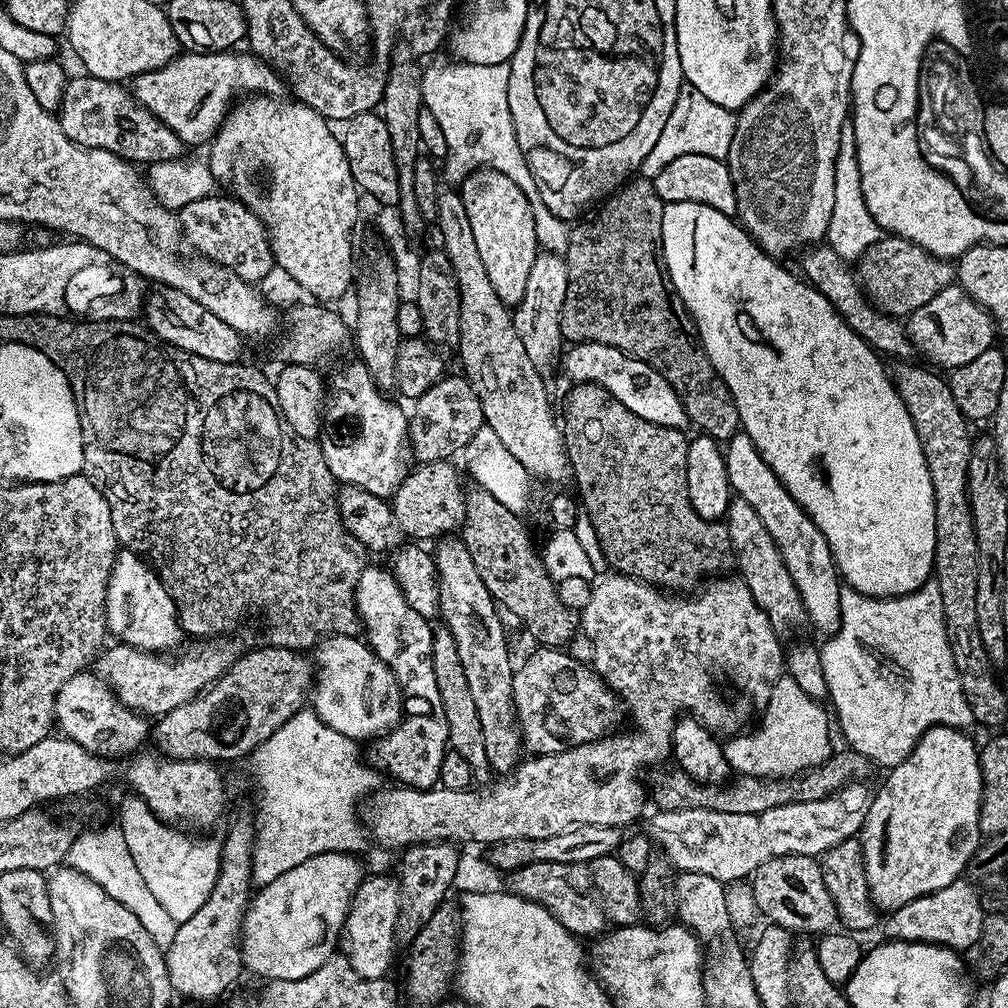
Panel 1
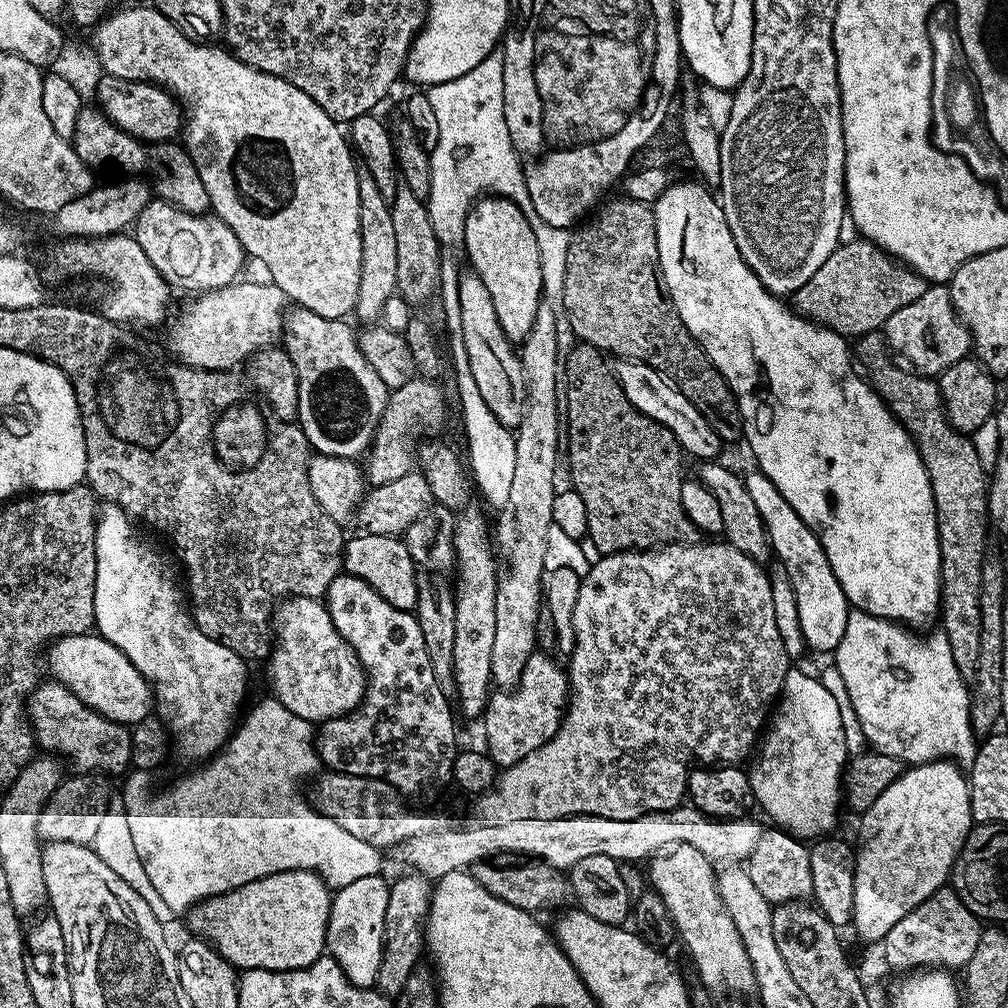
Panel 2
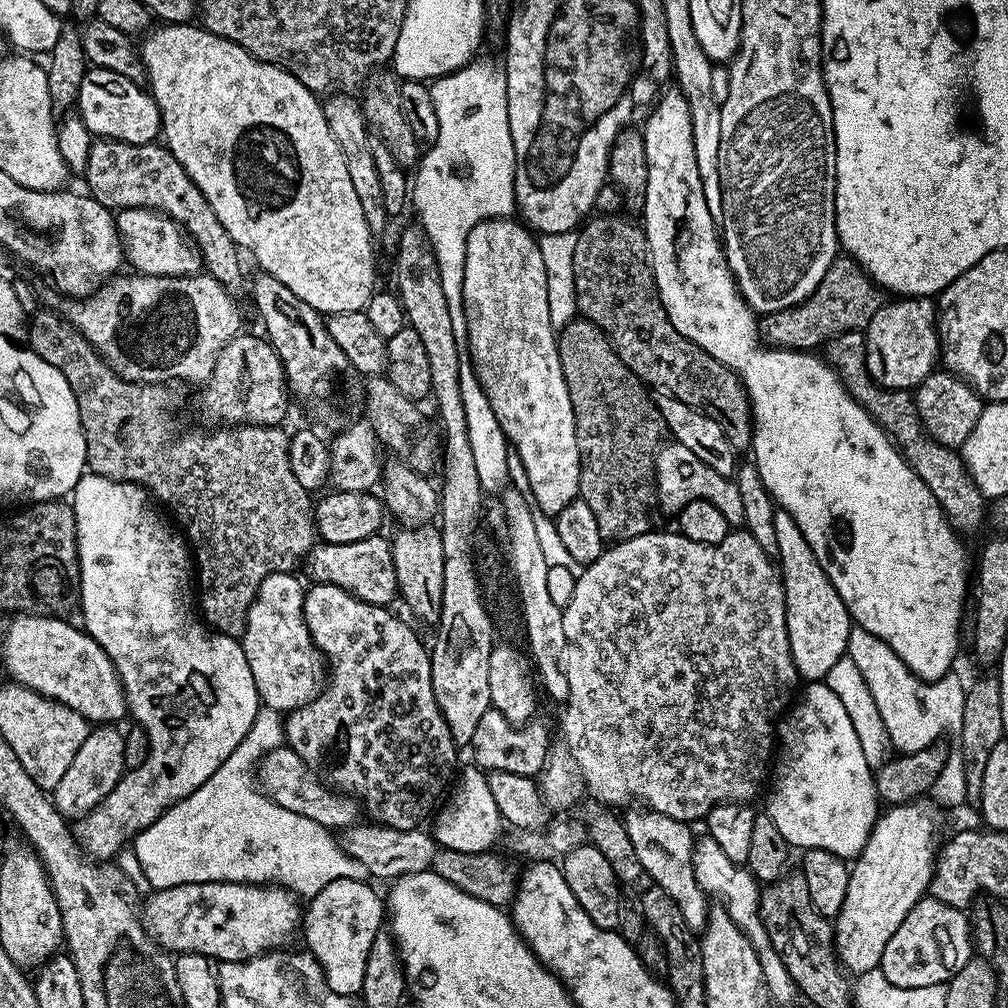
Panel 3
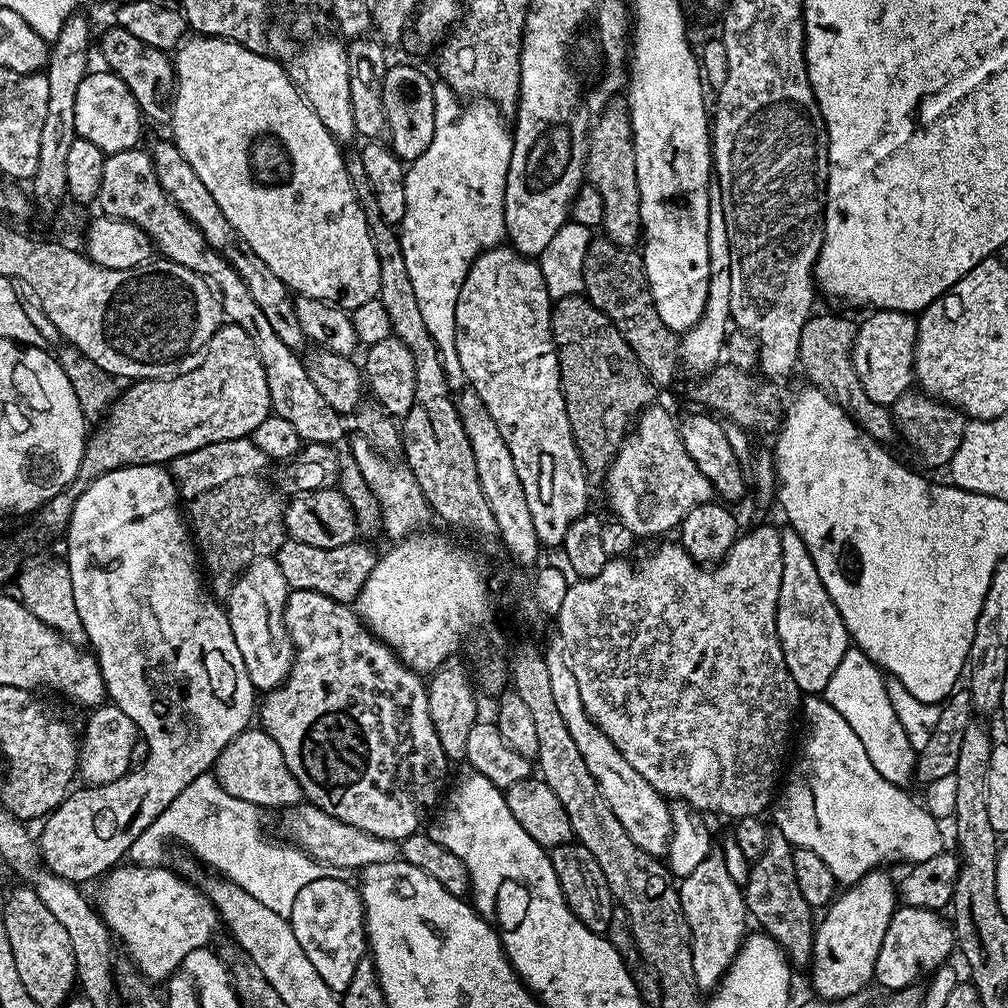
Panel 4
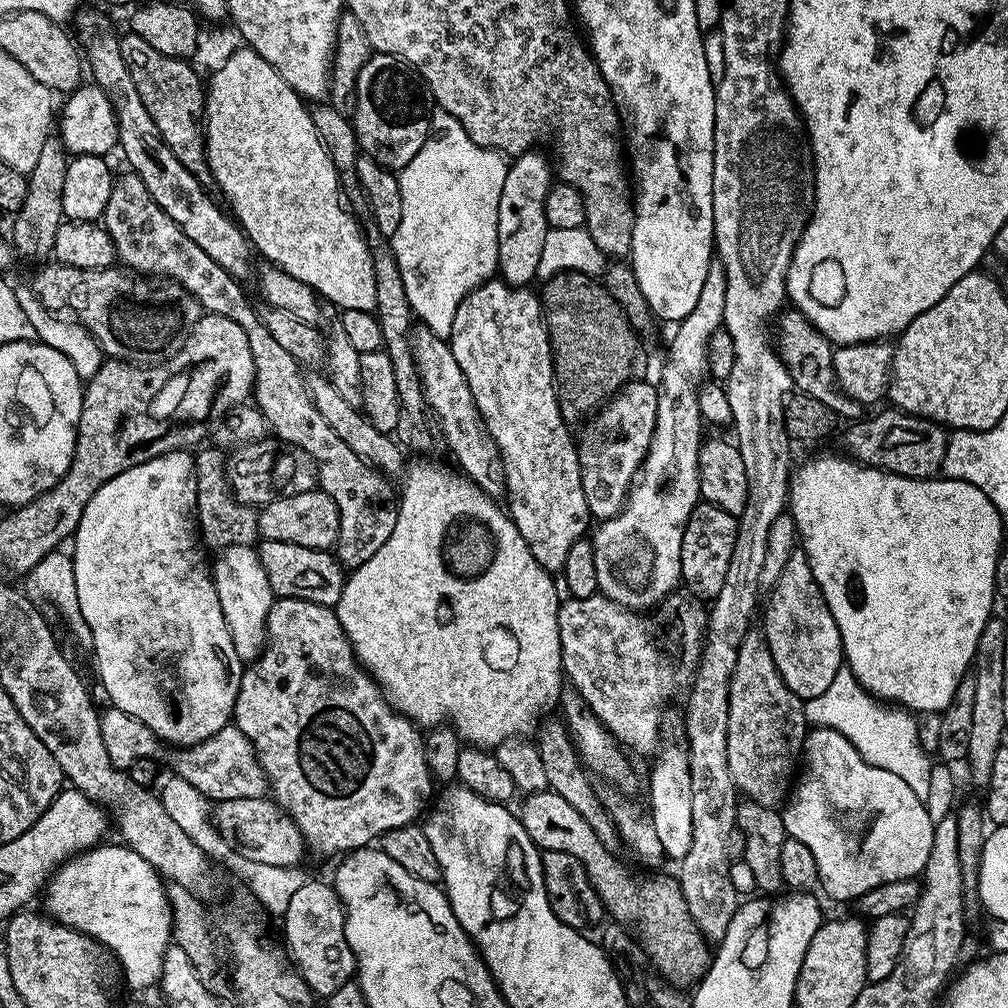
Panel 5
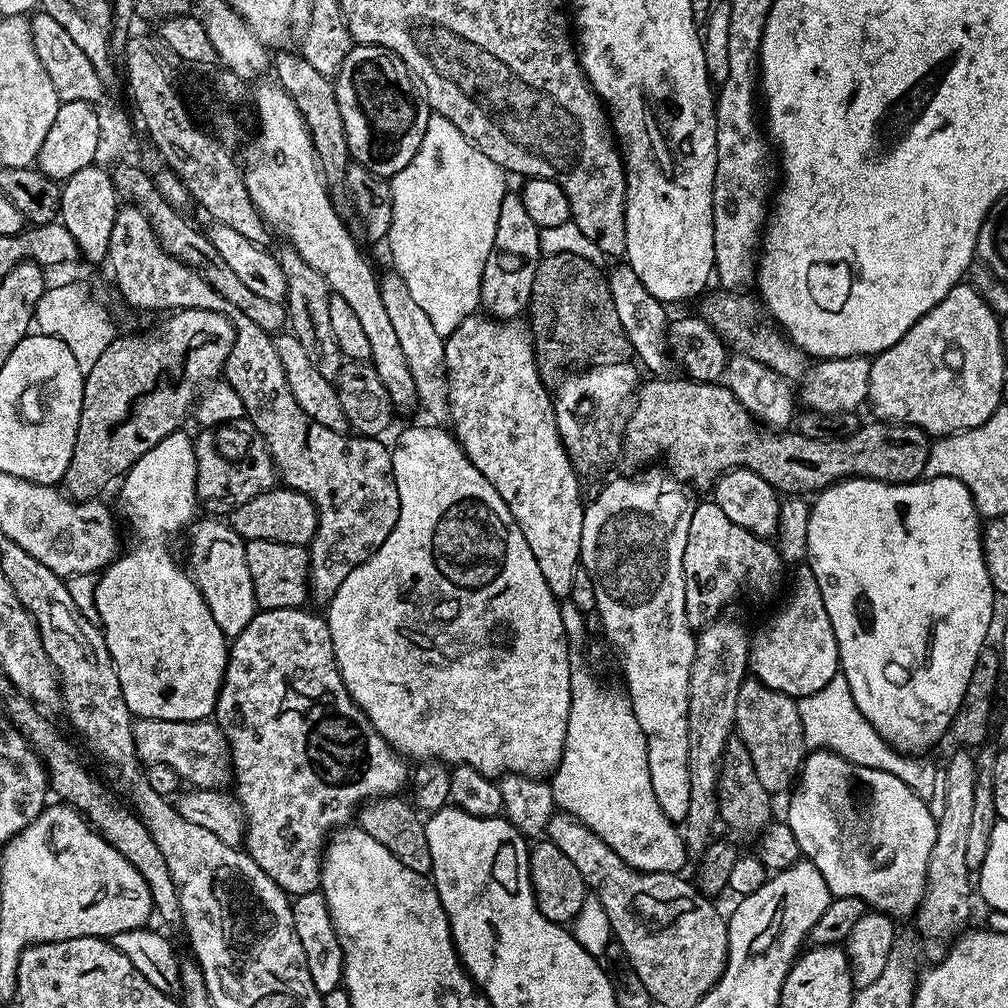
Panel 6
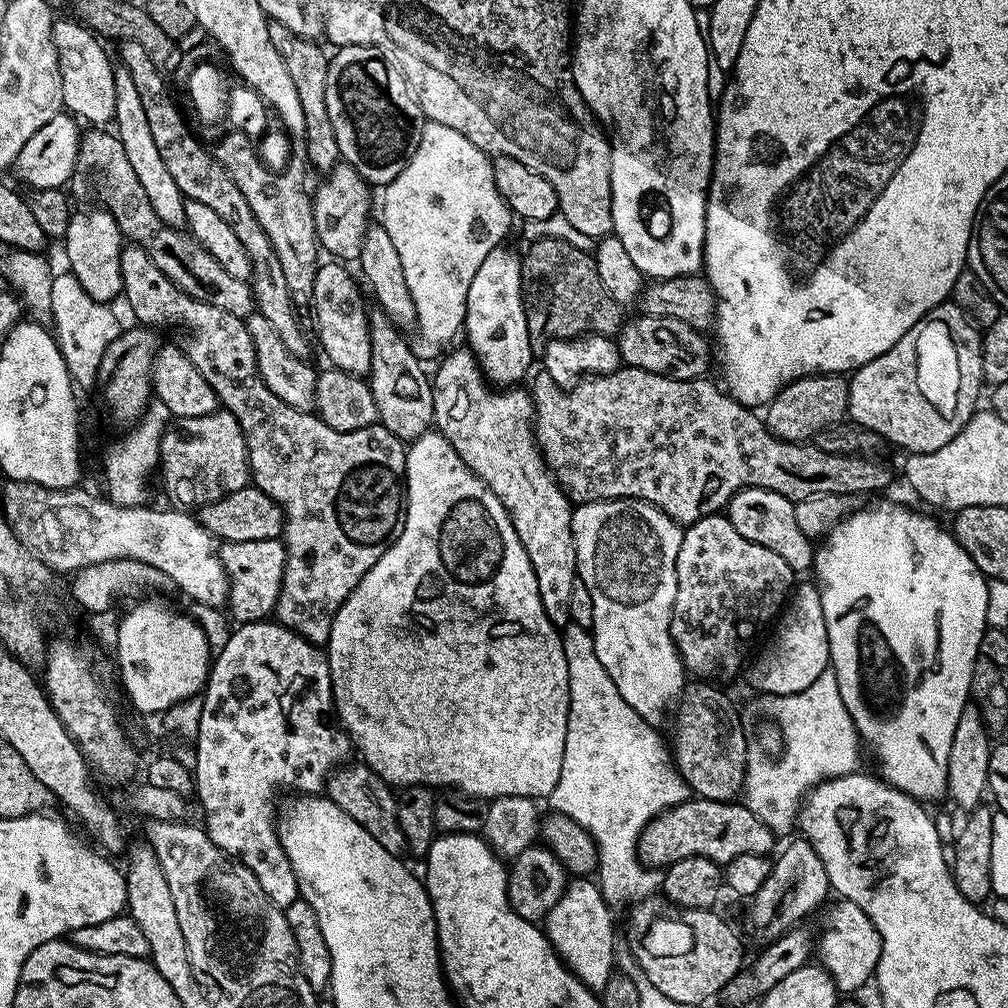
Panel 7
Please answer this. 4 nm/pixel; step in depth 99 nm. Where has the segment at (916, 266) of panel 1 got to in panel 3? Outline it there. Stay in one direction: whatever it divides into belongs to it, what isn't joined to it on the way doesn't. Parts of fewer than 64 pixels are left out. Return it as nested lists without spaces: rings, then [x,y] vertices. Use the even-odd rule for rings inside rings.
[[[847,254],[837,255],[826,278],[818,282],[818,290],[810,294],[802,303],[793,308],[778,310],[763,321],[762,336],[769,345],[793,350],[816,350],[816,347],[827,345],[828,341],[847,332],[859,332],[867,328],[870,318],[886,302],[885,293],[880,285],[860,267],[857,260]]]

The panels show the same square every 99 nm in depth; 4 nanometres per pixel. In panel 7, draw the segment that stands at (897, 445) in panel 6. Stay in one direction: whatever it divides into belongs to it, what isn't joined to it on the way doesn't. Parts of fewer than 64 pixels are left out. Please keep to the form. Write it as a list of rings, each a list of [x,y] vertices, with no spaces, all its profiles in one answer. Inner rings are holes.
[[[621,366],[614,372],[607,372],[604,376],[591,375],[581,378],[565,390],[554,382],[554,378],[547,374],[540,377],[530,387],[532,406],[534,409],[534,431],[536,444],[540,454],[547,464],[549,472],[555,476],[561,490],[568,495],[573,505],[589,504],[595,500],[647,500],[655,508],[665,512],[671,520],[681,526],[698,522],[707,516],[723,513],[731,502],[735,492],[744,488],[769,488],[790,501],[810,498],[810,494],[838,494],[840,496],[863,497],[863,492],[880,492],[892,484],[892,472],[880,458],[871,456],[843,456],[842,454],[826,454],[826,450],[818,450],[815,442],[797,442],[795,440],[780,440],[768,429],[768,425],[753,409],[740,404],[734,397],[728,395],[723,387],[715,388],[708,378],[699,380],[675,380],[662,374],[647,372],[641,368]]]

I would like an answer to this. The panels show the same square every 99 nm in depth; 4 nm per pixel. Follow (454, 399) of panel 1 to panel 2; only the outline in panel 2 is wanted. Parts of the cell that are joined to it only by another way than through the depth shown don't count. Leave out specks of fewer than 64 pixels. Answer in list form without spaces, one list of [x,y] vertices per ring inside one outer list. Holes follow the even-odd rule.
[[[414,376],[405,385],[393,389],[388,396],[383,416],[379,418],[374,439],[368,452],[366,478],[371,487],[388,485],[406,473],[413,471],[414,428],[418,426],[442,426],[448,416],[448,404],[443,390],[433,379]]]

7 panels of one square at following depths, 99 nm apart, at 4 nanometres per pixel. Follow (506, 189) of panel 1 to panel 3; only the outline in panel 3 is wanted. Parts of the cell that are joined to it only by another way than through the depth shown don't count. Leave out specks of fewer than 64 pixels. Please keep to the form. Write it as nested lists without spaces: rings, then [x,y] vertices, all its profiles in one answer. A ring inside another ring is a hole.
[[[519,219],[483,220],[478,222],[478,226],[474,226],[470,230],[470,234],[466,238],[466,270],[462,278],[462,298],[464,299],[466,330],[468,331],[468,353],[471,356],[476,376],[489,398],[490,406],[493,407],[502,430],[505,432],[505,438],[514,449],[515,459],[517,456],[520,459],[521,466],[524,467],[524,476],[528,479],[529,489],[527,488],[527,491],[530,493],[535,507],[545,515],[555,518],[560,511],[580,495],[580,451],[578,450],[578,438],[574,426],[574,406],[570,406],[570,390],[566,390],[566,378],[562,374],[560,351],[556,345],[558,332],[557,329],[552,328],[550,322],[547,274],[545,263],[542,260],[540,242]]]

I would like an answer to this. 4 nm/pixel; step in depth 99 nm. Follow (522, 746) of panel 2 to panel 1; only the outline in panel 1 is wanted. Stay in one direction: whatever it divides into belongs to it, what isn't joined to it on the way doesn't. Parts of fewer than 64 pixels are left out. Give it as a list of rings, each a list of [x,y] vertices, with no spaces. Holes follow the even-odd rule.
[[[540,646],[536,653],[517,667],[513,674],[512,706],[515,719],[518,721],[522,744],[529,753],[541,756],[552,756],[556,752],[564,752],[579,744],[591,744],[599,741],[600,736],[612,724],[612,715],[618,708],[618,700],[611,688],[601,680],[587,663],[575,660],[568,652],[559,652],[556,646]]]

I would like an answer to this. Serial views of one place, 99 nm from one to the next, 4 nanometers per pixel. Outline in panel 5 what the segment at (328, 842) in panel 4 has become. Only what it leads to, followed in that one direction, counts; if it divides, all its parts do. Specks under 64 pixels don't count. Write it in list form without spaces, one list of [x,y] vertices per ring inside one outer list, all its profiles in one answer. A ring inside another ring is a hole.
[[[264,796],[221,800],[213,809],[212,820],[221,835],[237,844],[238,854],[247,861],[260,862],[263,865],[297,867],[304,852],[307,853],[308,850],[304,836],[295,822],[281,811],[275,801]]]

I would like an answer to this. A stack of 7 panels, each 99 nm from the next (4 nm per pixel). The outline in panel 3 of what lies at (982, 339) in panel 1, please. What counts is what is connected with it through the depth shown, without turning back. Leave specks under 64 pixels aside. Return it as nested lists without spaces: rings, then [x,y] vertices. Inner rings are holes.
[[[927,296],[896,298],[885,302],[863,329],[866,370],[884,388],[915,390],[937,367],[941,355],[938,308]]]

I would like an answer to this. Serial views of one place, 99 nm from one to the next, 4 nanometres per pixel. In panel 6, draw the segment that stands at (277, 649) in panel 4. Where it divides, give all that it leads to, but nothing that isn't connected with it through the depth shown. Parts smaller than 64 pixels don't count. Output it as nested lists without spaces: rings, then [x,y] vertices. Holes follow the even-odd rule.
[[[208,518],[212,520],[200,520],[197,519],[195,523],[191,525],[190,533],[192,532],[192,537],[188,540],[188,564],[186,560],[186,568],[192,577],[192,581],[198,586],[198,590],[202,594],[202,598],[206,602],[206,606],[210,606],[210,614],[214,614],[214,622],[218,622],[218,626],[225,634],[225,637],[234,638],[238,634],[242,634],[242,630],[246,630],[246,626],[252,620],[253,616],[256,615],[258,611],[258,601],[256,599],[256,591],[254,590],[254,582],[250,578],[250,570],[246,566],[246,550],[244,549],[245,541],[242,537],[237,534],[232,528],[231,523],[222,521],[220,518]]]

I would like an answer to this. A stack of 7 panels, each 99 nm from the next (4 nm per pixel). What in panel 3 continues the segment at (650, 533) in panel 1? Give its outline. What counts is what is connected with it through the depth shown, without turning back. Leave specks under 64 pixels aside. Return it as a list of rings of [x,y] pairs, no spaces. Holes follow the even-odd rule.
[[[575,318],[559,329],[556,345],[560,351],[566,390],[570,390],[570,406],[574,406],[574,426],[580,451],[579,499],[590,506],[605,542],[638,538],[653,527],[651,504],[656,500],[653,480],[656,454],[662,447],[663,436],[666,436],[662,414],[656,409],[655,399],[644,381],[632,373],[622,358],[618,358],[610,338],[601,328],[594,326],[594,322]]]

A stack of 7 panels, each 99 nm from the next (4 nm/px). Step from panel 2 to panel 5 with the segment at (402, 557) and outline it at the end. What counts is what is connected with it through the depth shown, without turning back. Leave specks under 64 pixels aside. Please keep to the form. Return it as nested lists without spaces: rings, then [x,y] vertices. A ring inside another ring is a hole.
[[[261,539],[258,544],[262,570],[266,570],[266,578],[270,582],[270,590],[276,598],[298,598],[306,602],[321,604],[327,608],[335,609],[338,598],[342,598],[342,590],[346,579],[345,569],[331,551],[310,546],[294,546],[294,542],[274,542]]]

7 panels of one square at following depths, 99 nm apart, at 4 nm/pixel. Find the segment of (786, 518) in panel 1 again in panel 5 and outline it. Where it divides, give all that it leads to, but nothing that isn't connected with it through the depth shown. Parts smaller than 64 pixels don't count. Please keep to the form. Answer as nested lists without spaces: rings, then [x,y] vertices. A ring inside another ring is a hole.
[[[803,550],[790,554],[771,592],[762,627],[762,638],[768,643],[770,658],[774,658],[778,674],[782,674],[782,682],[786,682],[796,696],[803,701],[818,698],[818,694],[822,694],[822,690],[834,682],[834,674],[838,674],[845,663],[844,647],[834,614],[830,614],[830,606],[814,578],[814,570],[810,570],[810,562]]]

